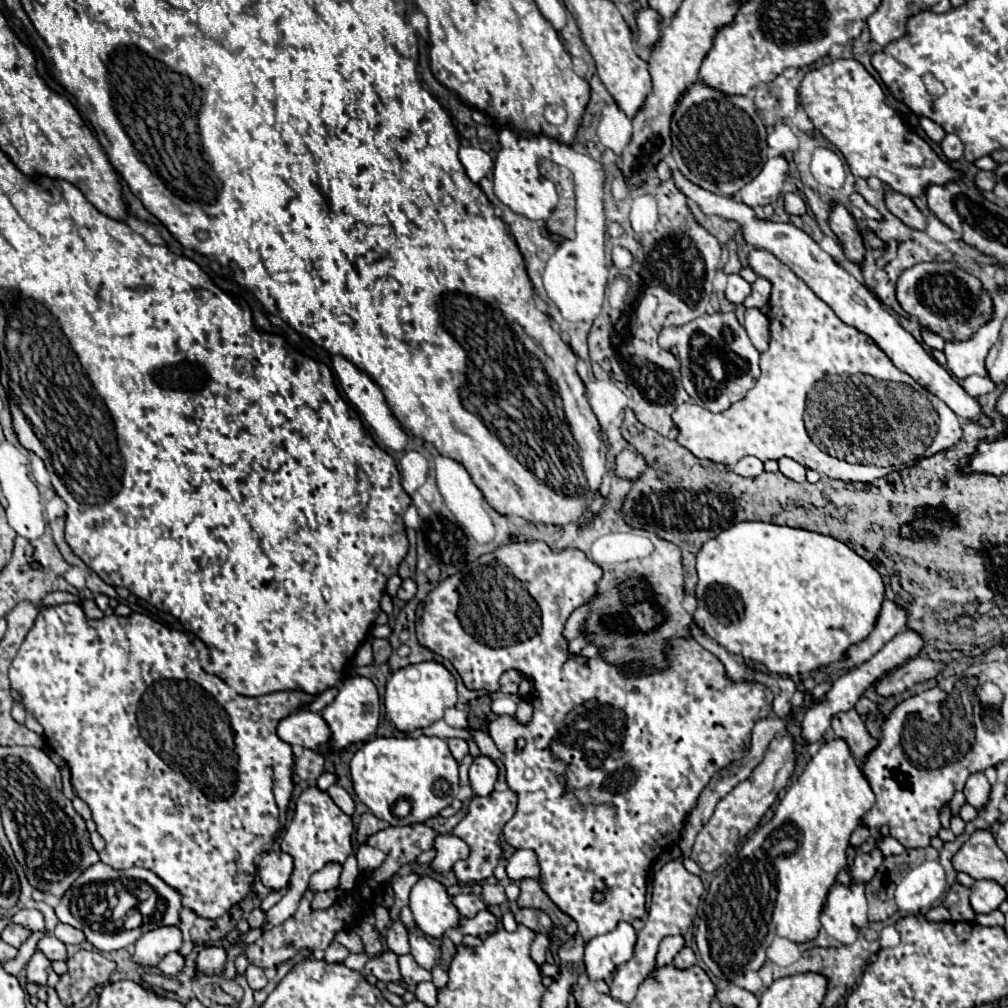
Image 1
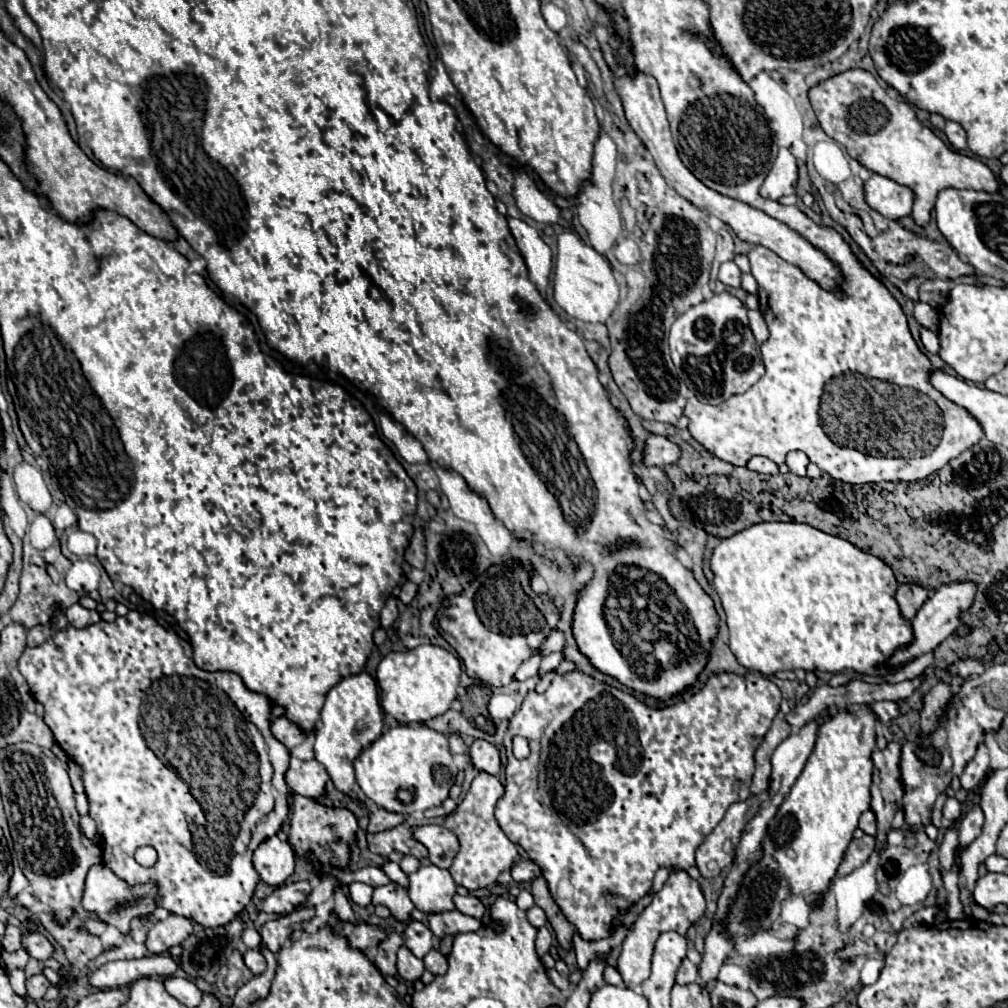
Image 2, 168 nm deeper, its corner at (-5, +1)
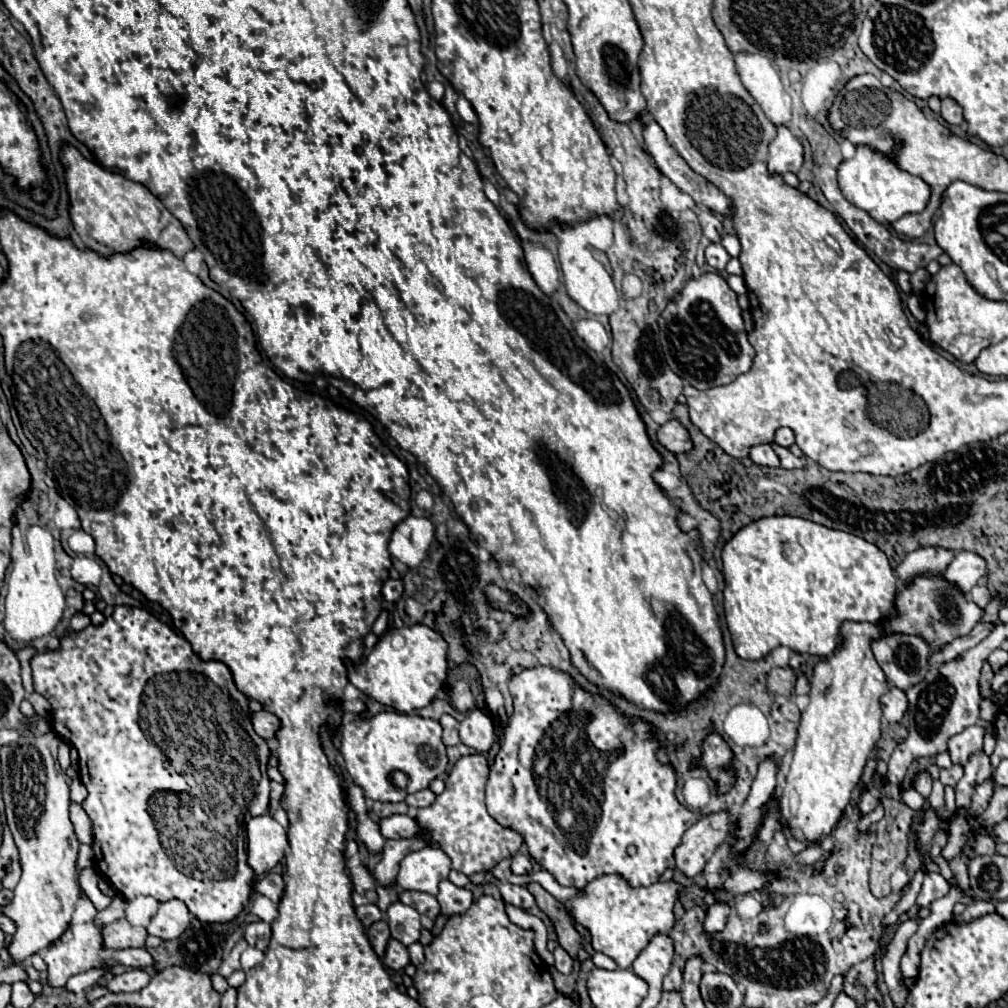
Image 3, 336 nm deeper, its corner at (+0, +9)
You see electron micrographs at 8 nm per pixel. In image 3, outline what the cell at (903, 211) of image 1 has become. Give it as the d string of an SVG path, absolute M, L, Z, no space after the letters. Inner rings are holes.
M895 142L891 154L883 154L879 150L873 150L869 144L859 144L855 156L843 160L837 168L837 184L841 194L853 206L865 210L879 224L893 224L905 214L917 214L927 206L931 198L931 188L927 182L923 182L919 176L901 170L891 160L897 156L901 146L903 146L901 142Z

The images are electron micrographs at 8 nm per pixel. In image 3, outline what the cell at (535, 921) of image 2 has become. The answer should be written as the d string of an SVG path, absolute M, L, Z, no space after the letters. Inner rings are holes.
M501 884L499 886L501 896L505 902L521 908L521 910L529 910L535 906L535 898L531 896L531 892L525 886L513 886L513 884Z

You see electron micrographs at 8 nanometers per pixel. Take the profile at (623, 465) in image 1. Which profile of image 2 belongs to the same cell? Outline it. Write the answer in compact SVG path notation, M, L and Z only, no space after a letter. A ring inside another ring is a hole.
M650 434L646 438L644 456L642 456L642 462L646 466L666 466L666 464L676 462L678 456L680 456L678 446L674 442L670 442L668 438L654 436L654 434Z

